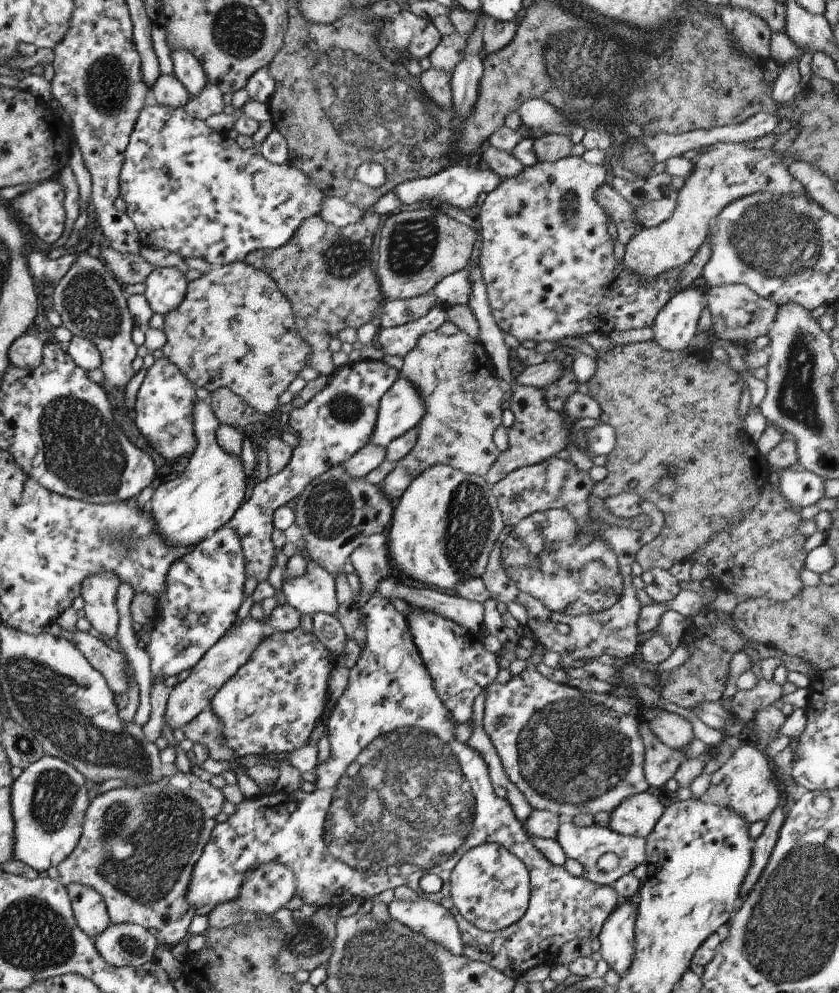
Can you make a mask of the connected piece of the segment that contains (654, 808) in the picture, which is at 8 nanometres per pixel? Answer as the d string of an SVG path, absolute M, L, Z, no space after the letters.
M651 792L625 797L609 815L608 827L617 834L643 837L663 814L663 804Z

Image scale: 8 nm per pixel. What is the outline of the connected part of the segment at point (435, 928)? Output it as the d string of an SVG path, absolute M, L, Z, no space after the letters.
M393 899L386 907L391 920L454 955L462 956L463 943L453 913L440 904L425 899L416 902Z

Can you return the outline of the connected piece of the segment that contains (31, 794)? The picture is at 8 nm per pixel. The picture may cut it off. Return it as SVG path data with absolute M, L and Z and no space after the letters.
M43 755L39 760L25 767L10 786L10 807L13 819L14 845L10 856L33 868L35 872L43 872L51 866L57 866L65 860L75 848L82 833L82 822L88 804L87 789L84 776L60 758Z

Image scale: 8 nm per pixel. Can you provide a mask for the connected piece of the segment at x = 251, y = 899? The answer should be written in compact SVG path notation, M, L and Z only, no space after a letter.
M267 862L246 875L235 900L244 919L252 918L253 912L261 912L263 917L270 917L289 902L295 895L295 889L296 880L289 867Z

